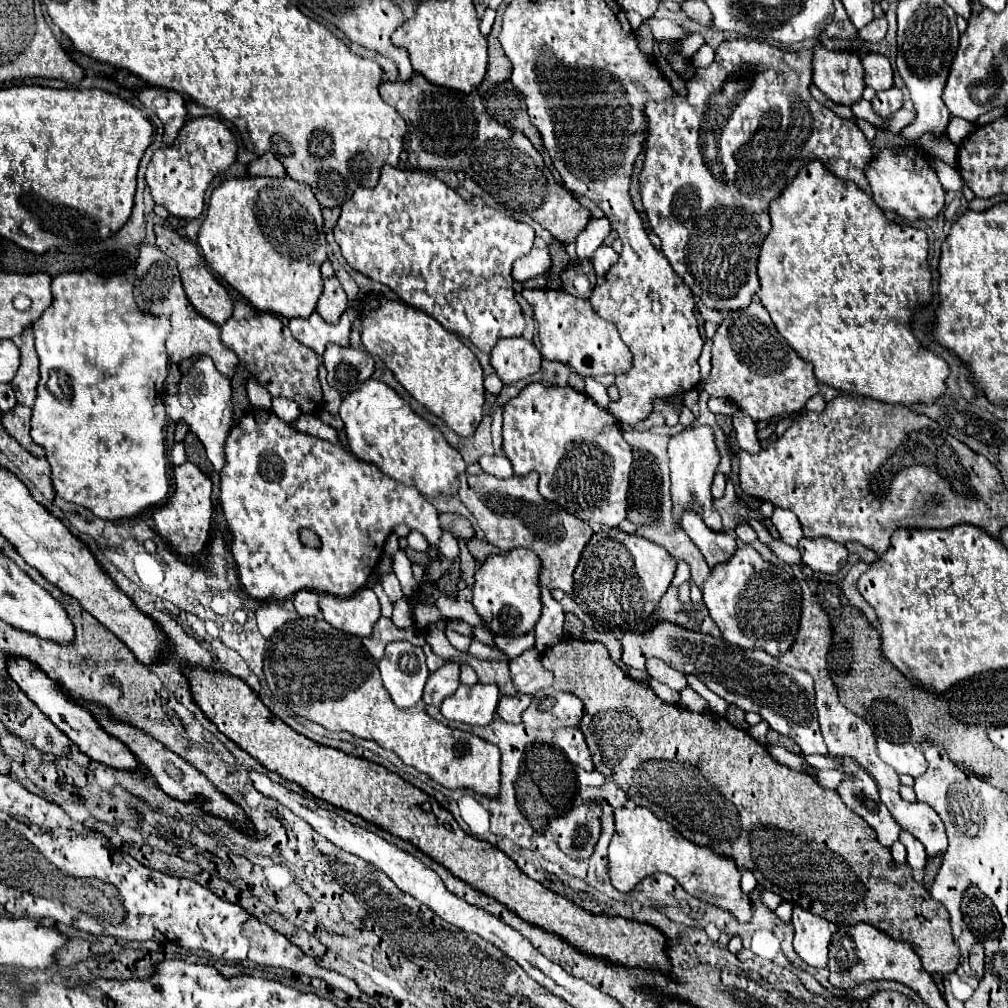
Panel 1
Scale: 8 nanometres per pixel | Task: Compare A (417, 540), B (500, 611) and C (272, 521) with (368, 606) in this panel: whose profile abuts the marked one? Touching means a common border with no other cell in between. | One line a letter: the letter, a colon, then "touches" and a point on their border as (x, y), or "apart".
A: apart
B: apart
C: touches (343, 597)

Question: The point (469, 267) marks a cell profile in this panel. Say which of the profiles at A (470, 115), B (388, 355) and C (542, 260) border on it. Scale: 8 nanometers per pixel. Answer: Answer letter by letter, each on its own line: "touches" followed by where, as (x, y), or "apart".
A: touches (423, 170)
B: touches (430, 317)
C: touches (521, 257)

